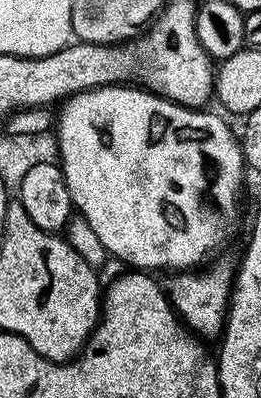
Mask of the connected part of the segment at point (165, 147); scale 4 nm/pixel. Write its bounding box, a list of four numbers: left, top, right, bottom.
[56,85,244,273]

